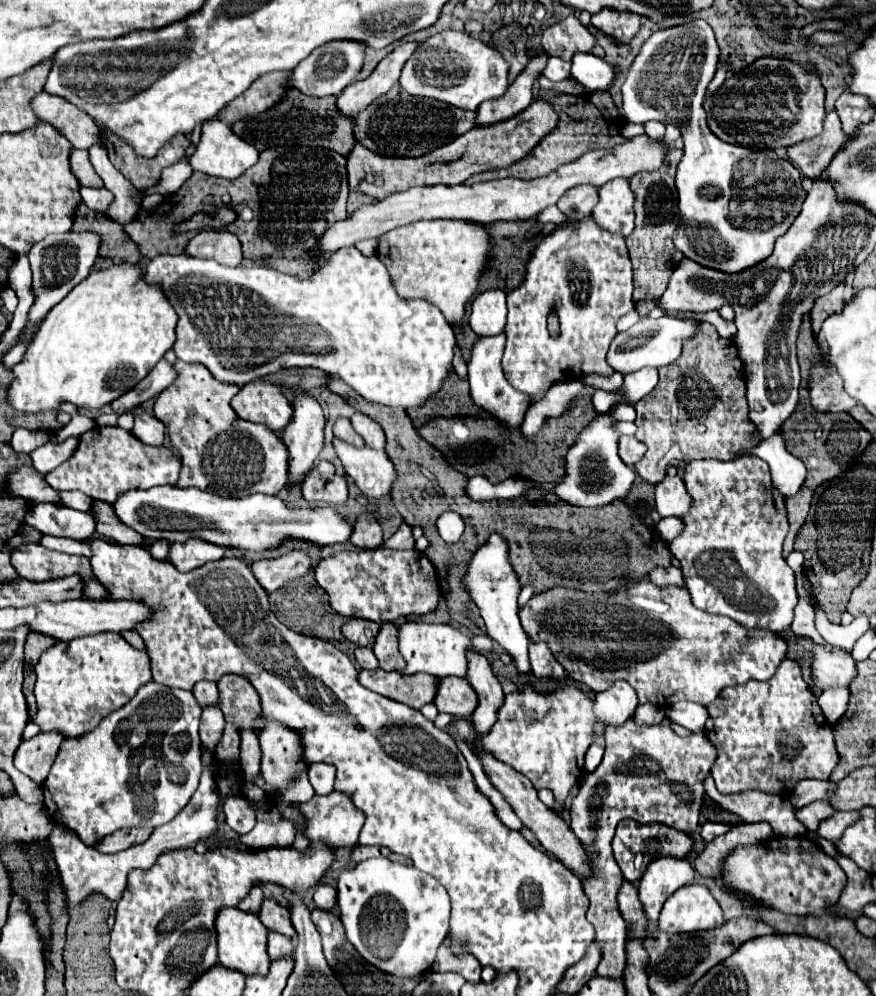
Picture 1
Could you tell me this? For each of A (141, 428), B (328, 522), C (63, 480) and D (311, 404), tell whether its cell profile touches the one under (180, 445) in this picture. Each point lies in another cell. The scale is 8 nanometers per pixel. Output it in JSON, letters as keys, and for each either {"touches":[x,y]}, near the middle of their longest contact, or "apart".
{"A":{"touches":[160,422]},"B":{"touches":[200,489]},"C":{"touches":[181,464]},"D":{"touches":[288,456]}}

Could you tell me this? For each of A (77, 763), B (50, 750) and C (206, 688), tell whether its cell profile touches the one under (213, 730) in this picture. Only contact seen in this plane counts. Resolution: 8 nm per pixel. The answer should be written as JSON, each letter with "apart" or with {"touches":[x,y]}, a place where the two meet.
{"A":{"touches":[199,726]},"B":"apart","C":{"touches":[209,705]}}

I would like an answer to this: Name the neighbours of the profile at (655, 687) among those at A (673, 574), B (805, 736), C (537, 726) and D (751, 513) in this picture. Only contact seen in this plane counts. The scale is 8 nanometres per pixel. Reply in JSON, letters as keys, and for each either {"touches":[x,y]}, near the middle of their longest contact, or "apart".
{"A":{"touches":[664,586]},"B":{"touches":[746,682]},"C":{"touches":[626,682]},"D":{"touches":[719,614]}}

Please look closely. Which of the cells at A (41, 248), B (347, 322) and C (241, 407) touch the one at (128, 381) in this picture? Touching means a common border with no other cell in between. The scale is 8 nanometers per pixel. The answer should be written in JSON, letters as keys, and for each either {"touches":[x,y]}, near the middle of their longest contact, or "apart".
{"A":{"touches":[67,294]},"B":{"touches":[168,300]},"C":"apart"}

